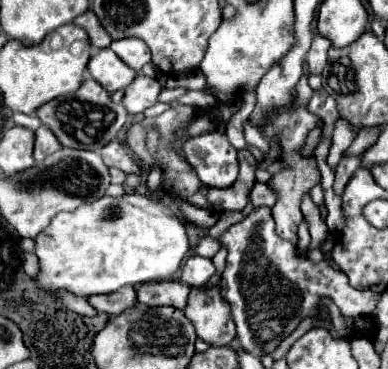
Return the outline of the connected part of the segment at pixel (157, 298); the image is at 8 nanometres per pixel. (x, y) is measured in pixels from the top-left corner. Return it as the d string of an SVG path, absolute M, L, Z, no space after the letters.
M159 281L159 283L143 283L135 287L135 291L137 291L137 303L145 303L149 307L171 305L183 309L191 287L179 281Z

